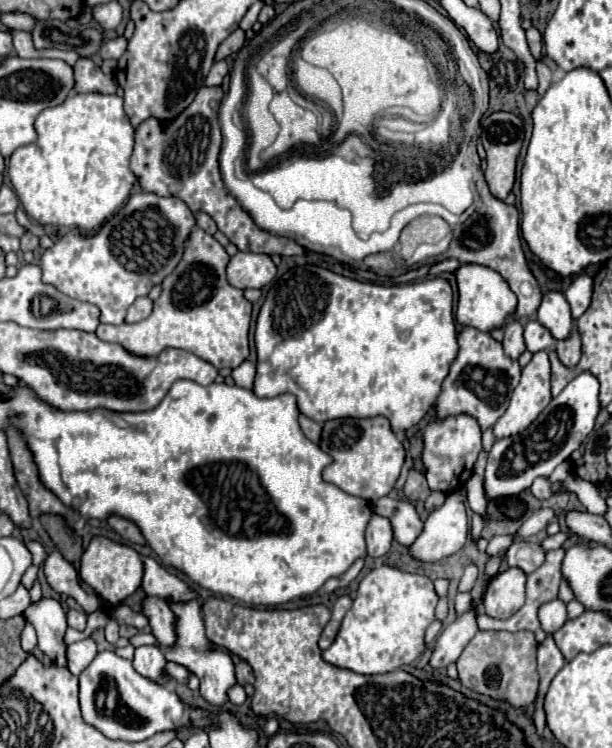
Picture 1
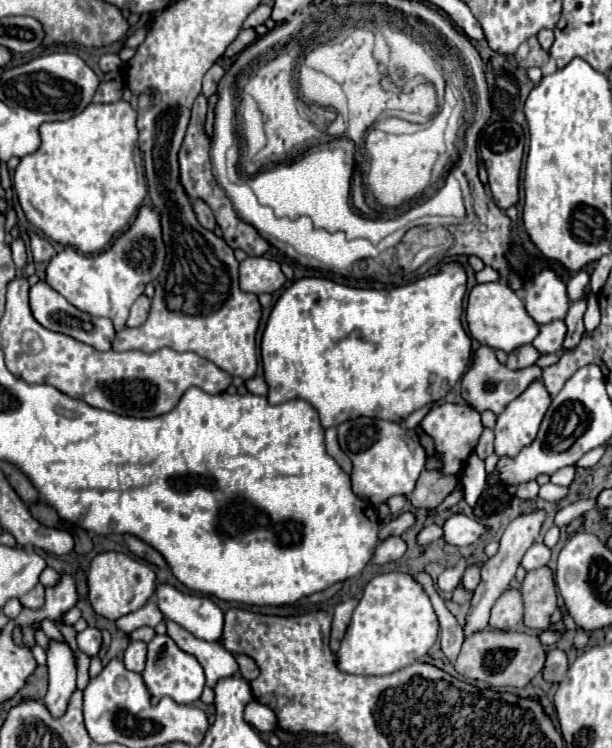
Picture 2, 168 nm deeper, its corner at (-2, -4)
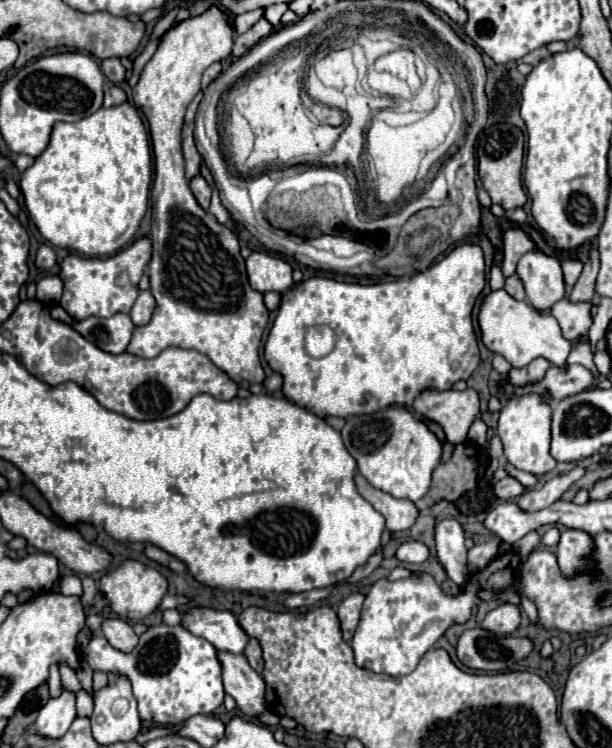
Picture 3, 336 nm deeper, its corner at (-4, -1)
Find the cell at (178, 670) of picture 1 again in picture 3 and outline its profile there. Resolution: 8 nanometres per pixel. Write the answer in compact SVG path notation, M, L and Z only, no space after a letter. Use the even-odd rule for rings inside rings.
M160 622L150 626L144 634L140 634L132 652L112 648L108 640L98 634L86 646L82 660L92 670L126 676L132 684L134 698L138 700L138 714L142 720L152 724L178 726L196 714L210 714L224 704L226 692L222 684L218 650L208 640L190 634L182 624L168 626Z

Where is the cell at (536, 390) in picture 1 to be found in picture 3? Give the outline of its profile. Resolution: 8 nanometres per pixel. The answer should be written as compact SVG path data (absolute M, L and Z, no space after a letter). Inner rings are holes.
M524 394L514 396L502 410L496 434L504 444L504 456L510 464L518 470L530 472L534 476L546 474L556 468L556 460L550 456L550 424L552 424L552 410L548 404L542 402L538 394Z

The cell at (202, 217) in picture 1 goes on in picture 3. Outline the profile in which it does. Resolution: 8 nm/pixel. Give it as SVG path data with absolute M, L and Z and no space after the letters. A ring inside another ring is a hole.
M198 174L198 176L194 176L194 178L190 180L190 188L192 188L192 192L194 192L194 196L196 196L198 204L200 204L204 210L208 210L212 190L210 190L208 182L202 178L202 174Z

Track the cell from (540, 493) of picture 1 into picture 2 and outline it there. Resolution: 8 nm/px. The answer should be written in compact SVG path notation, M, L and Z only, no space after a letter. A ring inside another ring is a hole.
M530 481L530 483L518 485L518 493L516 495L520 499L536 499L538 497L538 483L536 481Z

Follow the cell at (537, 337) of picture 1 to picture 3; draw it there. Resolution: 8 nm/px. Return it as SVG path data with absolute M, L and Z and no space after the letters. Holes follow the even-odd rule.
M564 298L564 300L558 300L550 308L550 314L558 320L558 324L562 328L562 334L568 340L574 340L580 334L586 334L590 330L592 322L594 322L594 318L592 318L592 302L588 302L588 304L572 304L572 300Z

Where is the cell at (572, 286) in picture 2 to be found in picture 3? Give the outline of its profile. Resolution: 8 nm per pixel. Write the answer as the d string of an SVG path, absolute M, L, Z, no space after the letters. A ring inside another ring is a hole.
M566 258L562 260L562 270L564 270L564 280L566 280L566 286L568 290L576 284L580 272L582 272L582 262L576 260L576 258Z

